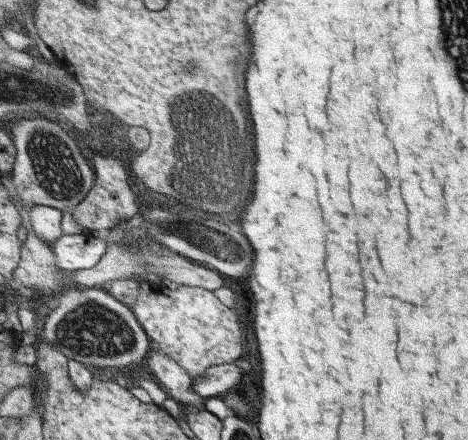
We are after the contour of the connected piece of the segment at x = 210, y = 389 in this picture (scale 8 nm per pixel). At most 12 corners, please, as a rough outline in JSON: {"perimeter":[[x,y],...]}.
{"perimeter":[[234,362],[214,364],[194,377],[200,398],[221,397],[238,384]]}

